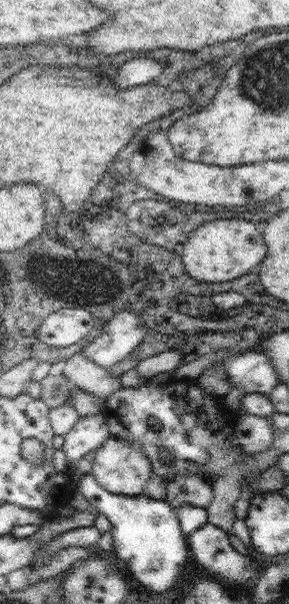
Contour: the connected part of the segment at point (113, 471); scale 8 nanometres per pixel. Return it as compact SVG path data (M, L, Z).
M110 436L99 450L94 452L91 474L106 491L126 496L140 496L145 493L146 482L153 474L152 465L146 453L137 444Z

